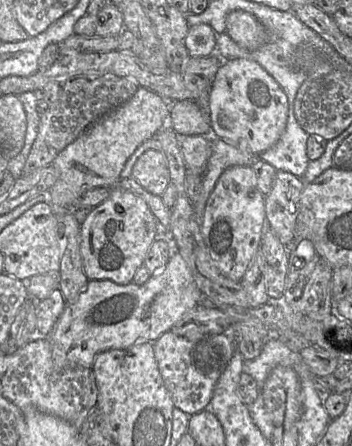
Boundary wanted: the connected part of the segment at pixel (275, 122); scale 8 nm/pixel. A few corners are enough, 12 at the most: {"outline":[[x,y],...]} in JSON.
{"outline":[[250,58],[222,62],[213,138],[260,156],[278,142],[285,92]]}

